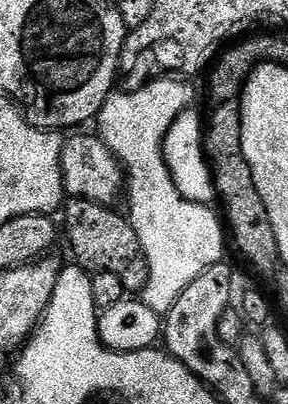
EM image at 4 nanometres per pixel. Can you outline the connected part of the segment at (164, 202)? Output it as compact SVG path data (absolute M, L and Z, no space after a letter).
M152 79L139 89L122 91L123 93L112 92L101 107L97 118L98 136L102 137L109 151L113 151L113 155L123 167L125 201L127 197L127 205L131 208L129 220L133 231L137 231L137 239L141 239L141 247L147 260L147 282L141 300L154 313L160 315L166 315L181 295L181 291L185 291L185 287L189 287L189 283L193 283L197 275L201 275L209 267L218 265L224 260L225 229L221 224L220 214L214 208L185 199L175 186L175 181L163 158L163 141L167 137L169 127L181 114L188 112L190 105L187 104L195 97L194 91L186 84L190 85L183 79Z

